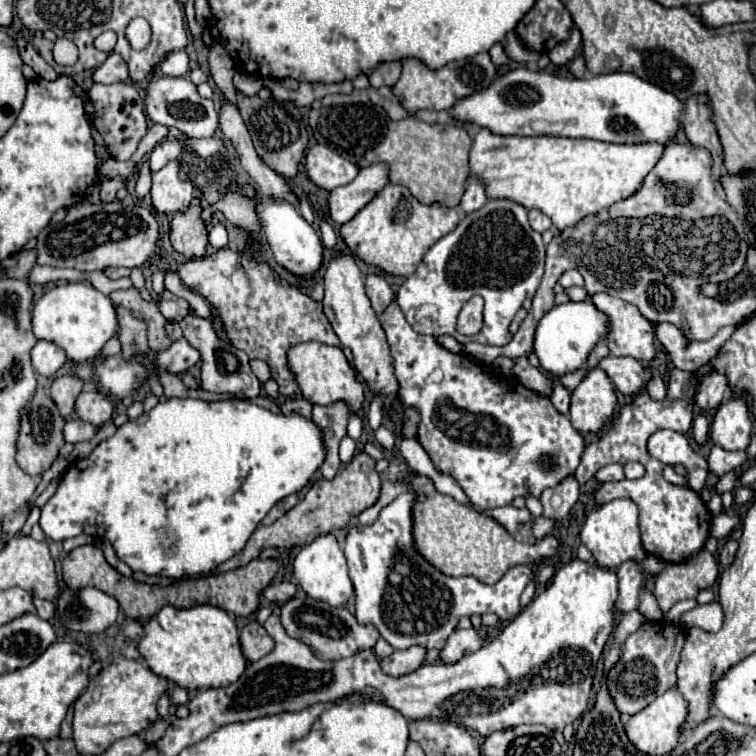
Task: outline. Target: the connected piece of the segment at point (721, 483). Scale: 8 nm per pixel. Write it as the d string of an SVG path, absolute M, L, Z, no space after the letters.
M730 471L730 473L726 473L724 477L720 477L720 479L718 479L718 483L716 483L718 493L732 491L732 489L734 489L734 481L736 481L736 471Z

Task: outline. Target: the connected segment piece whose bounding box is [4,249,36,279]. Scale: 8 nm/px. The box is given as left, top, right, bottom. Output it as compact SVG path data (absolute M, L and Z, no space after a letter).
M34 249L18 253L18 265L14 265L14 269L6 269L4 277L8 277L8 279L22 279L22 277L26 277L26 273L32 269L34 261L36 261L36 251Z

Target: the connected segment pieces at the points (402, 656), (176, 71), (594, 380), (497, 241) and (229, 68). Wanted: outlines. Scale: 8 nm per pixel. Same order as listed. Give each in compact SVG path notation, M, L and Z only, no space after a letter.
M410 647L404 651L394 651L390 657L380 661L380 667L390 677L402 677L406 673L416 671L424 663L424 657L426 657L424 647Z
M174 51L174 53L170 53L160 63L160 69L168 77L182 77L182 75L186 75L190 71L188 69L188 55L186 55L186 51Z
M600 367L588 371L588 375L572 391L570 421L576 431L596 433L612 421L616 411L616 393L612 381Z
M490 199L430 247L418 269L400 285L396 301L414 331L432 337L452 335L464 345L464 335L456 331L458 313L474 295L480 295L484 299L484 325L480 333L466 339L502 347L512 339L510 323L524 299L534 297L542 273L544 243L542 235L530 227L528 211L510 199Z
M214 43L210 47L208 65L210 65L210 75L216 81L218 89L224 93L226 99L236 103L236 89L232 85L232 77L234 77L236 69L234 69L234 63L230 61L230 55L226 53L226 49L220 43Z

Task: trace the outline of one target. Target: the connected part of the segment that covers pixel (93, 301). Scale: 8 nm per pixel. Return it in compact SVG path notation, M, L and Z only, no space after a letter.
M62 283L48 289L32 309L32 331L36 339L46 339L62 347L72 361L92 359L102 345L116 335L118 319L110 299L90 283Z

